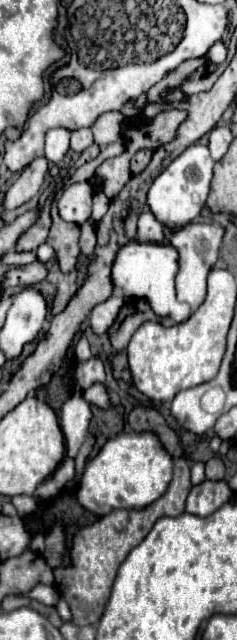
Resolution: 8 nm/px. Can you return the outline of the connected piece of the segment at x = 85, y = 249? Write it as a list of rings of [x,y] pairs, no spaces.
[[[84,222],[84,224],[80,226],[80,228],[81,233],[79,238],[79,246],[81,254],[90,256],[90,254],[94,252],[94,248],[96,248],[96,232],[92,230],[90,222]]]

